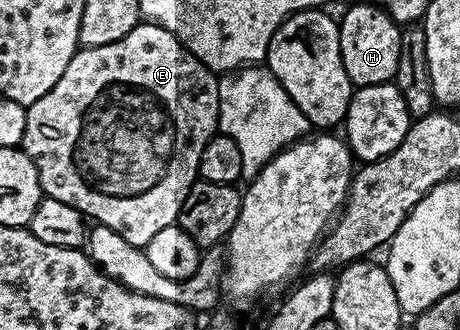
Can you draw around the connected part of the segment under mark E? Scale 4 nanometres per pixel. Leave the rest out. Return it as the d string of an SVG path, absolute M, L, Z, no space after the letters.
M141 22L126 34L126 38L118 38L118 42L106 42L106 46L93 48L81 47L70 58L70 66L66 66L62 78L38 98L38 102L27 105L24 117L24 153L34 162L40 179L40 191L44 196L58 198L58 202L66 202L66 206L74 206L89 221L106 226L135 248L147 249L150 238L158 234L158 230L173 227L179 221L182 202L186 202L186 194L191 190L200 175L200 159L202 150L206 150L206 142L217 135L219 122L219 79L217 73L206 67L191 50L184 47L174 33L151 22Z

